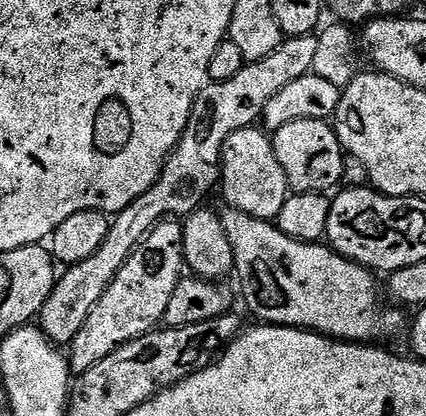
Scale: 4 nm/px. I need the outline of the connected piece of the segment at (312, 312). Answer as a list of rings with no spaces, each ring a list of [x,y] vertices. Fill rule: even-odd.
[[[230,207],[224,210],[221,218],[225,235],[229,239],[229,247],[233,247],[233,273],[236,278],[239,276],[239,289],[243,292],[243,301],[255,319],[269,325],[302,327],[321,333],[324,337],[352,343],[375,343],[383,332],[395,333],[402,325],[404,328],[405,317],[403,321],[402,315],[399,314],[402,312],[398,308],[390,307],[391,309],[385,310],[384,313],[375,313],[379,309],[381,285],[380,282],[379,285],[375,282],[376,274],[366,265],[348,261],[326,244],[294,241],[292,237],[279,230],[278,224],[238,213]]]

